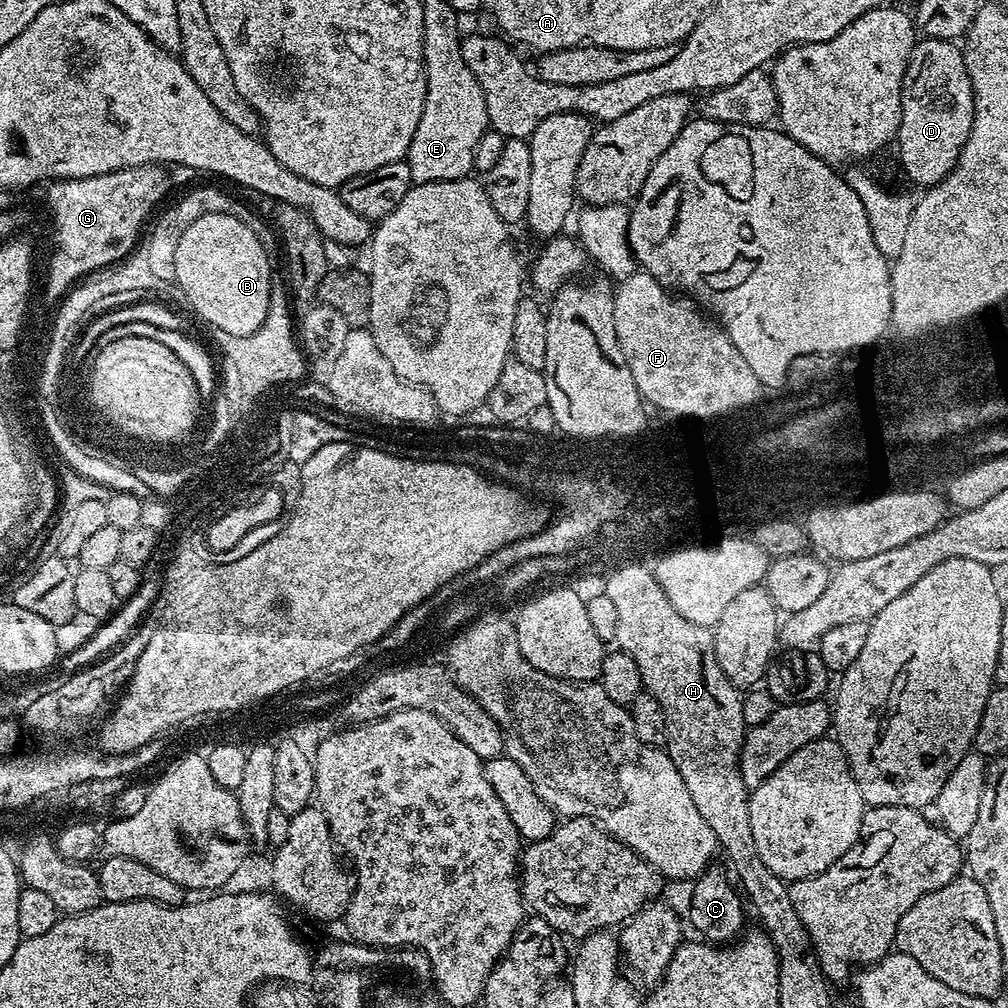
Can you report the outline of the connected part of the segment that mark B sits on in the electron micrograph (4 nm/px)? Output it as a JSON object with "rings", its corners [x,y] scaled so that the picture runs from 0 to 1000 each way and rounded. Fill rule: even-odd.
{"rings":[[[200,212],[196,220],[185,224],[185,232],[177,239],[177,252],[173,252],[175,282],[183,289],[187,302],[211,326],[230,332],[250,332],[264,318],[266,305],[272,293],[270,287],[270,261],[260,240],[252,236],[252,228],[228,212]]]}

